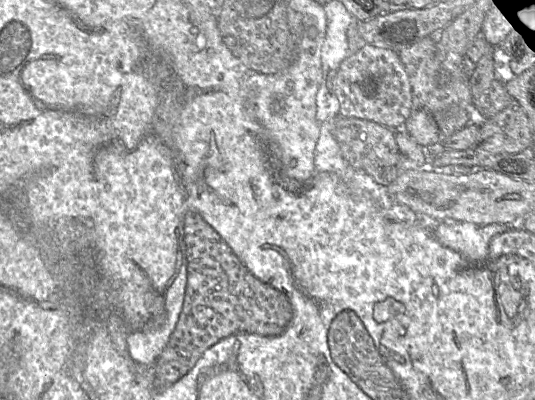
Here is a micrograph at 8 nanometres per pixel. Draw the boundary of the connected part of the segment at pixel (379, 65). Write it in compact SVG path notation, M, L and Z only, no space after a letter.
M366 44L342 61L334 82L340 114L367 119L393 130L404 129L413 104L412 85L399 52Z

